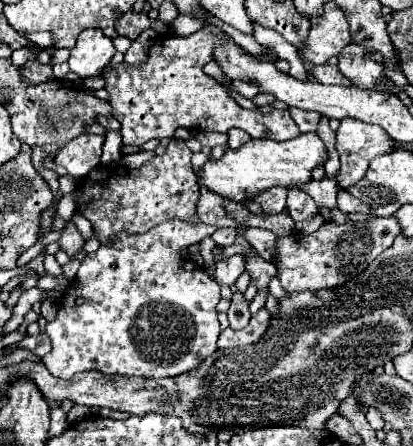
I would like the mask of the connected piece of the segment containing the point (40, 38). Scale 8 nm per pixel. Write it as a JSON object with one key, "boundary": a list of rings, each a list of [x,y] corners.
{"boundary":[[[40,31],[40,33],[28,33],[28,39],[32,39],[38,47],[54,47],[54,37],[50,31]]]}

